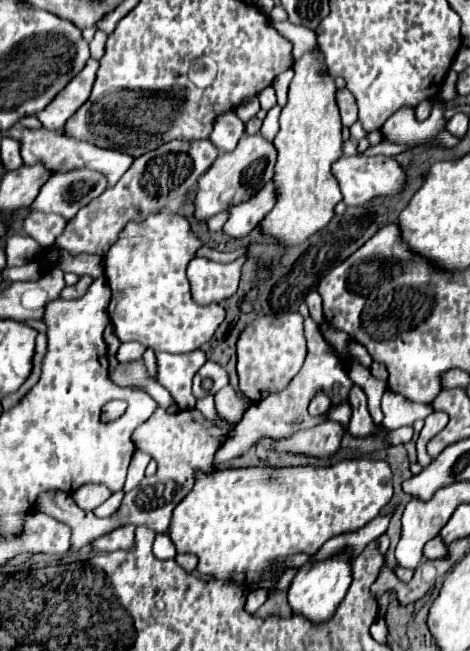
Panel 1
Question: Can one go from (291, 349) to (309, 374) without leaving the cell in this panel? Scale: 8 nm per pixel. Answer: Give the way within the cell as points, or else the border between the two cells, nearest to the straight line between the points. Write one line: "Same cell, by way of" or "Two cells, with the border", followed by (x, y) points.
Two cells, with the border (250, 404), (257, 403), (268, 395), (283, 391), (300, 372), (307, 355), (307, 341), (303, 332), (303, 319)

